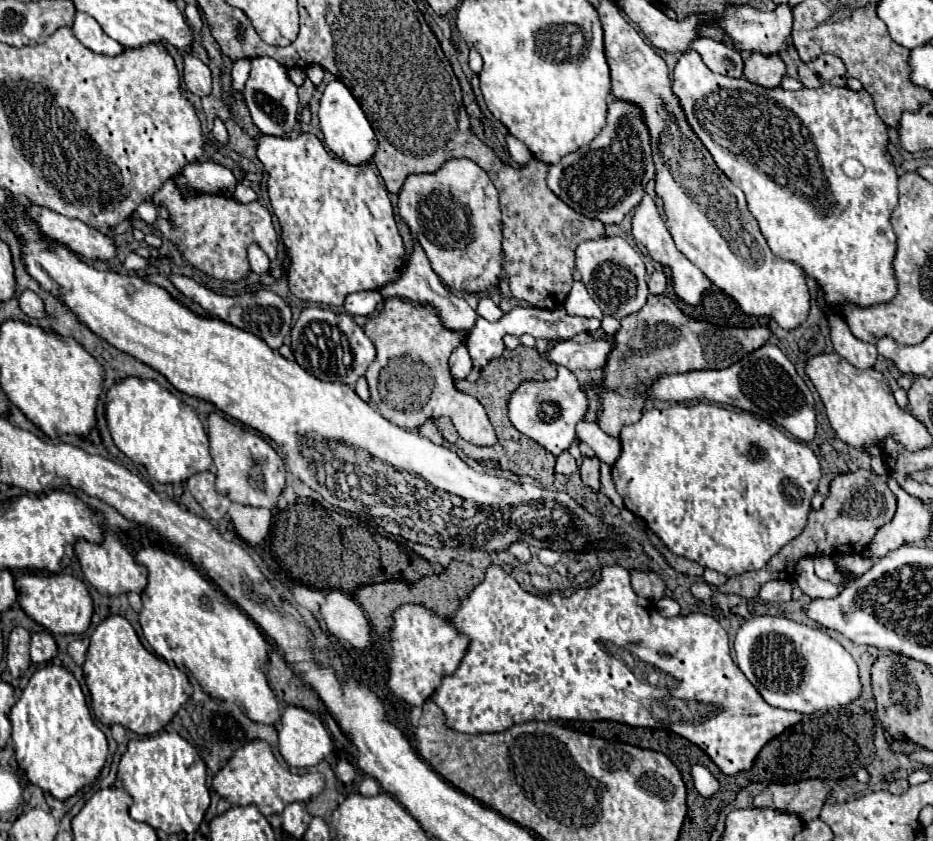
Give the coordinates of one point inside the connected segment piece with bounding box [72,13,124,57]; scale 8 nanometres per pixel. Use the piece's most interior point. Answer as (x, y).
(87, 31)

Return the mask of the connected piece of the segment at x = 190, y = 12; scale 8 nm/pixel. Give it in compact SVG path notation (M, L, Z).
M187 5L186 20L188 23L190 23L190 27L192 27L196 33L200 33L200 27L202 27L202 19L196 5Z

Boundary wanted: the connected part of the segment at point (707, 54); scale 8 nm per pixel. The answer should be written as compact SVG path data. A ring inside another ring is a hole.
M702 37L700 41L696 41L696 45L692 45L692 49L714 73L734 79L742 77L742 57L732 47L710 37Z

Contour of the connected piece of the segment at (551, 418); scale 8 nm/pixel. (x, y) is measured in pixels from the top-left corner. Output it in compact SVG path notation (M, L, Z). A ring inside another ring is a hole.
M558 367L556 371L558 377L552 381L524 381L524 385L520 385L516 393L512 393L508 405L508 417L512 425L520 433L540 443L552 455L564 453L576 441L576 423L582 421L588 411L588 399L584 389L580 389L580 381L576 379L576 375L570 373L566 367Z

